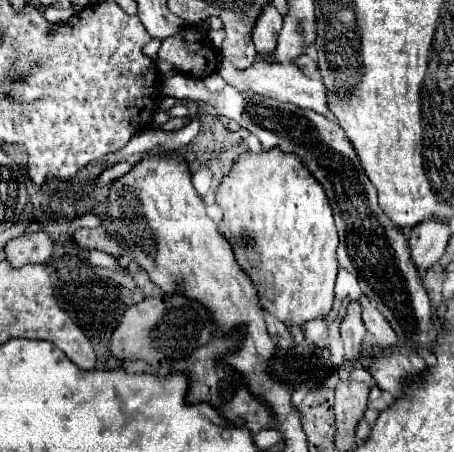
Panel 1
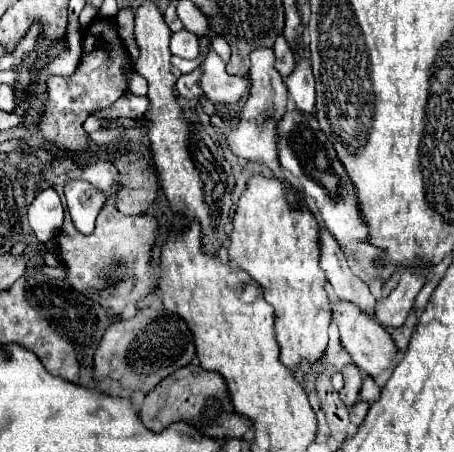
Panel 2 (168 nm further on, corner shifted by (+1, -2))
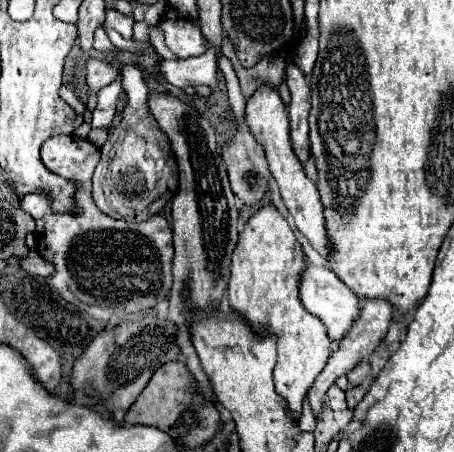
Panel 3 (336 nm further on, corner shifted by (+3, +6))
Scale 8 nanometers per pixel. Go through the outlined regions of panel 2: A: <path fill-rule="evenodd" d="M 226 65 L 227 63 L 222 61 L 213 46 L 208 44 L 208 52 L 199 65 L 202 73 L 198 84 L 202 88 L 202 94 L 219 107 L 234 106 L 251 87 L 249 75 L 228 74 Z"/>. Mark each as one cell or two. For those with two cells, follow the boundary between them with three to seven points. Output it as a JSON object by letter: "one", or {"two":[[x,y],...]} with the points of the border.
{"A":"one"}

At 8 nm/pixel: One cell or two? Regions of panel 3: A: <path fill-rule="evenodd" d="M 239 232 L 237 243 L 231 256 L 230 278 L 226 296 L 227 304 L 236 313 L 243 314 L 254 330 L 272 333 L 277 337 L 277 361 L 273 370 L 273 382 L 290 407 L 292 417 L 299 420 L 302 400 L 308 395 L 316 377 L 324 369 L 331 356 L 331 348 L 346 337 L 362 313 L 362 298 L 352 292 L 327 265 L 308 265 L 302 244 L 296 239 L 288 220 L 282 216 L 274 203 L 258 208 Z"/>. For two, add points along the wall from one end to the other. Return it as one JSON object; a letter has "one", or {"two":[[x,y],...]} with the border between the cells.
{"A":{"two":[[308,265],[301,273],[299,299],[324,324],[325,332],[332,344]]}}

